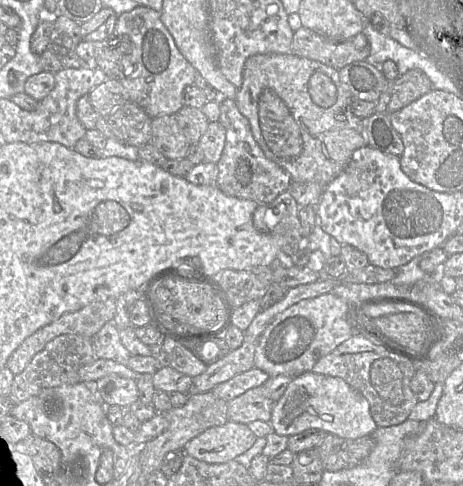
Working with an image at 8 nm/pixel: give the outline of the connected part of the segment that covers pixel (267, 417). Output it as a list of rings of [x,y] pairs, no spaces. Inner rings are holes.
[[[264,385],[249,389],[227,403],[228,421],[246,425],[258,420],[270,423],[274,404],[275,403],[267,397]]]

